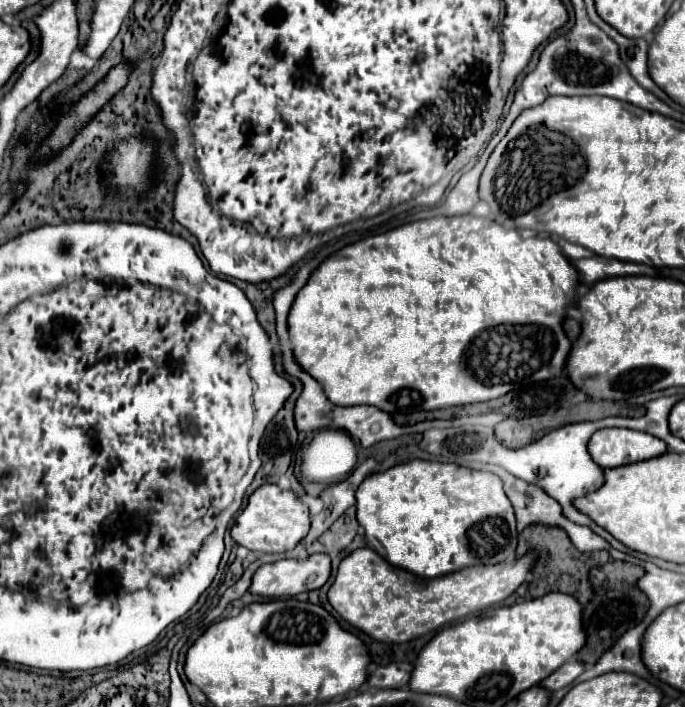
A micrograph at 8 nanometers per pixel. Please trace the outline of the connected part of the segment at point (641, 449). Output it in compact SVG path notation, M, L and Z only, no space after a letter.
M604 428L590 438L590 454L602 468L618 468L642 460L650 460L668 452L668 444L652 434L626 430L626 428Z

